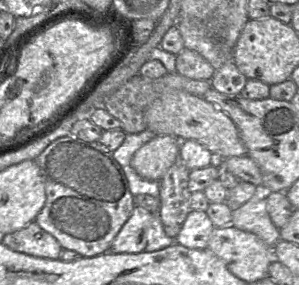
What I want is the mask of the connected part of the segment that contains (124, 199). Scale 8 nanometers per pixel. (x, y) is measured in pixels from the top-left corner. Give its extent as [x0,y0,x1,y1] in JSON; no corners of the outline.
[35,134,135,257]

